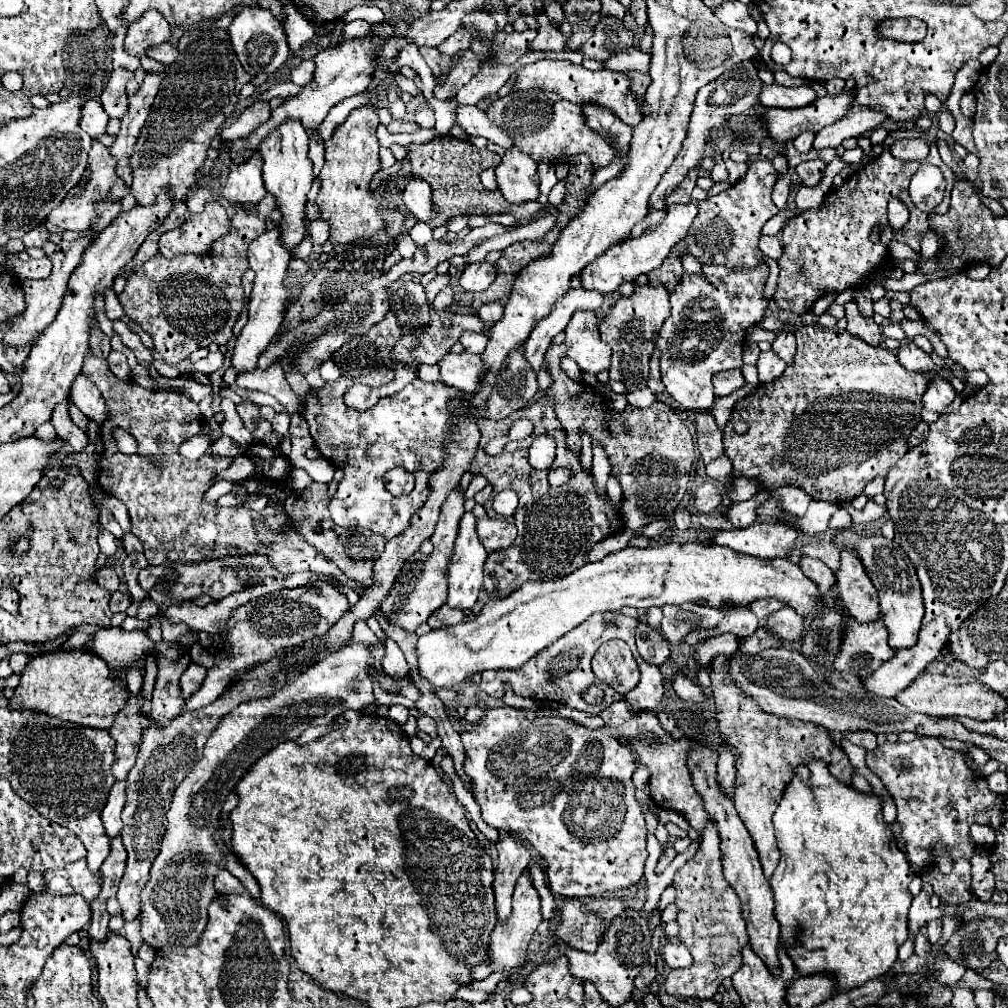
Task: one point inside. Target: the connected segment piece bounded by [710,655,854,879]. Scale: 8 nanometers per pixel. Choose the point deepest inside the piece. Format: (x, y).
(770, 747)

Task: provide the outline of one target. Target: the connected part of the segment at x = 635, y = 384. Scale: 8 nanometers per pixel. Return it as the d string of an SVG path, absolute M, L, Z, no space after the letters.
M646 285L638 287L632 297L628 299L622 297L600 323L600 335L612 349L610 379L624 383L628 393L646 387L650 353L654 351L654 343L668 315L670 315L670 301L666 291Z

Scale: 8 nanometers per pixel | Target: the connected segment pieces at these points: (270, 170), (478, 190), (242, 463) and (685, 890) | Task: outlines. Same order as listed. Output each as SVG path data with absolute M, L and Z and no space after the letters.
M288 119L282 125L278 125L274 131L268 133L268 137L260 143L260 153L264 159L264 169L262 169L262 177L266 183L266 191L270 191L276 197L276 205L282 211L282 223L280 233L282 233L282 241L288 249L292 249L294 245L298 245L304 235L304 207L306 207L306 195L312 187L312 161L308 159L308 137L306 131L302 127L302 123L298 119Z
M452 135L436 137L422 145L410 145L410 163L414 171L426 179L432 185L432 201L436 207L436 217L430 221L430 227L440 227L454 215L496 215L510 213L516 219L532 215L540 211L538 201L526 201L520 205L514 205L500 195L500 191L488 191L480 183L480 173L488 167L496 167L500 161L500 155L488 151L488 149L476 149L470 141L456 139Z
M238 455L238 457L234 457L234 461L230 463L230 467L228 469L224 469L224 471L220 471L214 479L212 479L212 483L218 483L218 481L244 481L244 479L248 479L248 477L252 477L254 475L254 463L248 459L248 457L244 457L244 455Z
M708 821L702 841L694 857L676 873L672 887L676 887L676 907L680 923L680 941L688 947L694 963L688 969L670 971L664 981L664 989L678 997L698 997L712 999L718 985L726 975L734 975L742 963L742 947L748 943L746 921L742 917L738 893L730 887L722 871L722 851L718 825Z

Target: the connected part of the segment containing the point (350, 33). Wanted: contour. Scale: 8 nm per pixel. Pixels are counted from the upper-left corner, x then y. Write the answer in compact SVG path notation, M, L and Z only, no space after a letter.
M363 20L352 21L344 25L344 35L340 39L350 39L350 37L362 37L370 33L371 26Z

